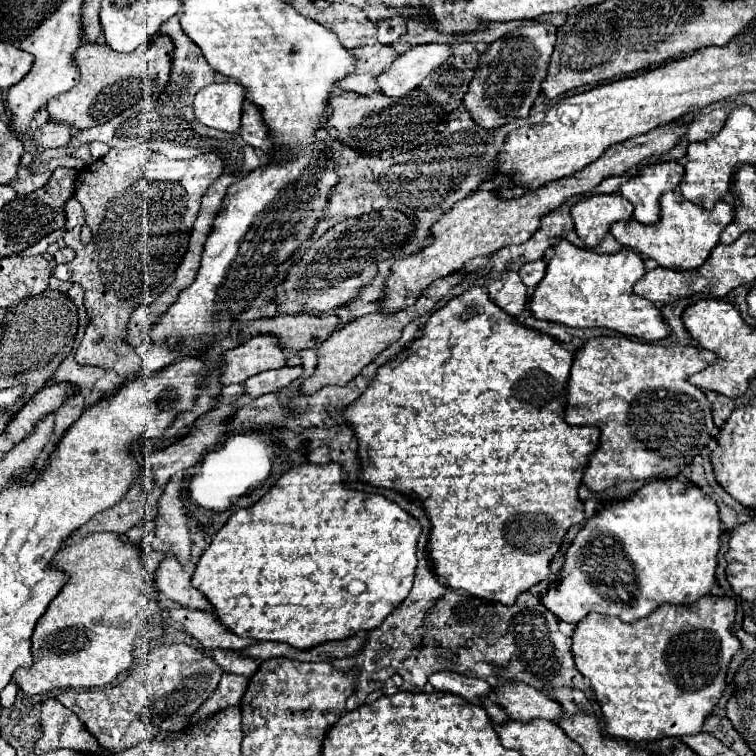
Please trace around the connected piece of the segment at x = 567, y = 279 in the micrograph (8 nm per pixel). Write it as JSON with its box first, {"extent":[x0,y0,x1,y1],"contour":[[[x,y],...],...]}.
{"extent":[529,240,673,342],"contour":[[[561,240],[553,252],[555,254],[547,262],[547,274],[529,300],[529,310],[535,318],[571,328],[611,328],[643,342],[657,342],[673,334],[661,310],[649,300],[633,294],[633,284],[645,274],[643,258],[637,252],[623,248],[621,252],[607,256],[577,248],[567,240]]]}

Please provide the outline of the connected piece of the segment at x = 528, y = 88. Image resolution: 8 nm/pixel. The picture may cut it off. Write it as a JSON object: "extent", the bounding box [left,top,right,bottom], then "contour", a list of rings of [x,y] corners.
{"extent":[463,22,557,130],"contour":[[[527,22],[495,40],[481,56],[475,68],[469,90],[463,98],[467,112],[473,122],[485,130],[497,130],[513,120],[527,118],[535,98],[541,94],[543,78],[547,76],[547,66],[555,46],[557,28],[549,22]]]}

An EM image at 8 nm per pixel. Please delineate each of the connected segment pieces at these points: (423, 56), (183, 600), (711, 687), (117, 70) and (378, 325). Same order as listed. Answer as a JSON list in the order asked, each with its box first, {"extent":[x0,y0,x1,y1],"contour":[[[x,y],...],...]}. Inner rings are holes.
[{"extent":[379,44,453,96],"contour":[[[417,44],[401,54],[381,76],[379,88],[385,96],[403,96],[453,56],[449,44]]]},{"extent":[155,554,211,612],"contour":[[[167,554],[165,562],[159,564],[155,572],[155,586],[157,590],[161,590],[161,594],[165,594],[167,598],[185,608],[207,610],[207,612],[211,610],[207,598],[197,588],[193,588],[189,572],[183,570],[183,566],[177,562],[173,554]]]},{"extent":[573,594,743,742],"contour":[[[707,594],[691,606],[663,604],[647,618],[633,624],[597,612],[583,618],[573,632],[573,658],[577,670],[591,682],[605,716],[607,734],[631,742],[653,742],[669,736],[699,734],[723,696],[731,658],[743,650],[733,632],[735,612],[737,604],[733,598]]]},{"extent":[47,34,173,130],"contour":[[[165,34],[157,36],[151,44],[141,46],[129,54],[121,54],[111,50],[107,44],[83,42],[75,52],[75,62],[81,70],[81,82],[73,86],[69,92],[59,94],[49,100],[47,110],[51,120],[67,122],[77,130],[91,128],[97,124],[105,124],[129,106],[143,98],[143,90],[155,82],[155,90],[165,90],[171,74],[171,56],[173,56],[173,40]],[[131,74],[151,74],[151,78],[131,78]]]},{"extent":[301,306,429,392],"contour":[[[413,306],[413,308],[405,308],[405,310],[399,310],[399,312],[393,312],[393,314],[385,314],[385,312],[373,312],[373,314],[367,314],[367,316],[361,316],[349,324],[345,324],[343,328],[335,330],[321,346],[319,346],[319,364],[315,368],[315,374],[305,378],[303,386],[301,386],[301,392],[315,392],[327,384],[347,384],[351,378],[355,378],[367,364],[371,364],[389,344],[397,342],[401,338],[401,332],[403,328],[413,322],[415,318],[427,314],[429,308],[419,308]]]}]

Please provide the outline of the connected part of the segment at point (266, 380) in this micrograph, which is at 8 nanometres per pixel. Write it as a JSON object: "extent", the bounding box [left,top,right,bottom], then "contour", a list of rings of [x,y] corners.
{"extent":[245,366,303,398],"contour":[[[285,366],[285,368],[277,368],[277,370],[265,370],[247,380],[245,394],[257,398],[257,396],[269,394],[269,392],[277,392],[277,390],[289,386],[299,376],[303,376],[303,366]]]}

